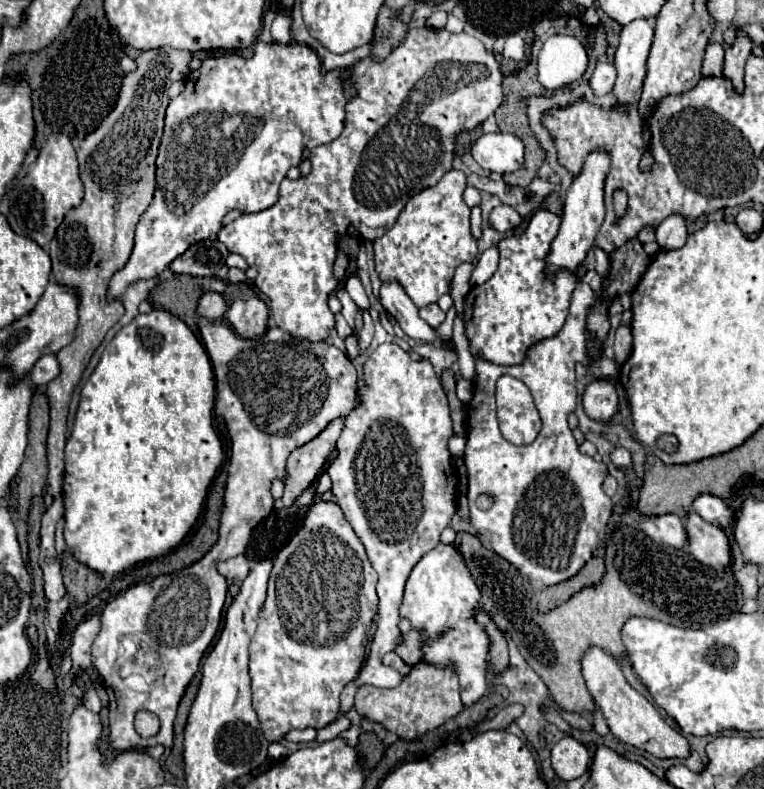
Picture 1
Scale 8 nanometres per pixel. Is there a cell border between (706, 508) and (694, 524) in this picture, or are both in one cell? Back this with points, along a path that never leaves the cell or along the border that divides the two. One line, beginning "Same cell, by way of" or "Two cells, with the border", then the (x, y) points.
Two cells, with the border (691, 508), (704, 521), (729, 531)

